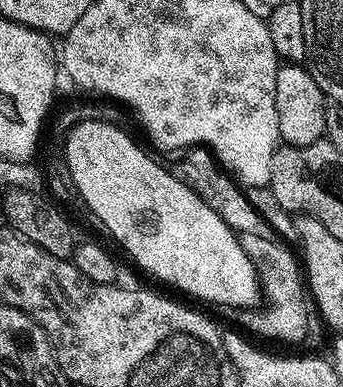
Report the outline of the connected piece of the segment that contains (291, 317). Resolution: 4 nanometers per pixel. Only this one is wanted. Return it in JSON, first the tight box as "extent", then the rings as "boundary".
{"extent":[233,233,317,345],"boundary":[[[246,233],[240,235],[238,241],[259,277],[264,304],[255,308],[235,310],[233,315],[238,323],[236,325],[247,334],[252,333],[270,341],[292,345],[304,344],[311,337],[317,320],[308,298],[297,254],[295,257],[287,244],[275,238],[264,238]]]}

